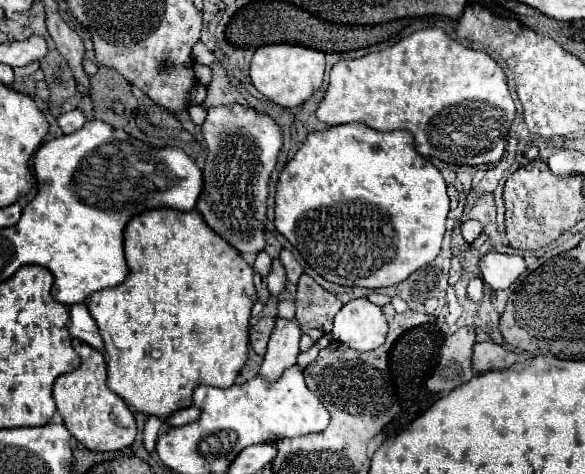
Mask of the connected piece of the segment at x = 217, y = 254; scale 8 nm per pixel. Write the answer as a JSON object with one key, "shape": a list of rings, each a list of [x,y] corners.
{"shape":[[[159,207],[159,209],[149,209],[145,213],[139,213],[125,227],[125,259],[127,259],[127,267],[129,267],[129,275],[125,277],[125,281],[117,287],[97,291],[97,293],[93,293],[91,297],[85,299],[85,305],[91,313],[91,317],[97,321],[99,333],[105,341],[107,377],[109,377],[107,385],[109,385],[109,389],[115,391],[133,409],[165,419],[173,411],[179,411],[179,409],[185,409],[185,407],[191,405],[193,389],[197,385],[201,385],[201,383],[203,385],[213,385],[213,387],[233,385],[239,369],[247,361],[247,325],[249,325],[253,301],[257,299],[257,293],[255,293],[255,287],[253,287],[253,267],[243,259],[243,255],[235,253],[235,249],[231,249],[231,245],[227,245],[227,241],[223,241],[223,237],[215,235],[215,231],[211,227],[207,227],[207,223],[203,221],[201,213],[197,213],[197,211],[175,211],[175,209]]]}

